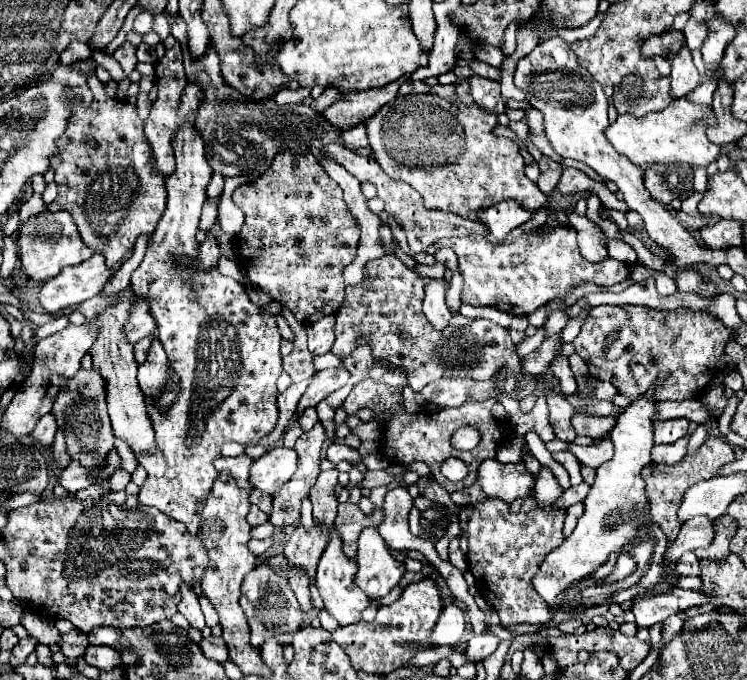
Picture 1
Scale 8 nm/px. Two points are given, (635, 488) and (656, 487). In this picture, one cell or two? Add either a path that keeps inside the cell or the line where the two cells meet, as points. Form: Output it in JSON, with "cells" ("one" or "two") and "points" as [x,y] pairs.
{"cells":"two","points":[[652,462],[642,470],[646,485],[646,496],[650,502],[649,513],[651,519],[667,536],[668,542]]}

